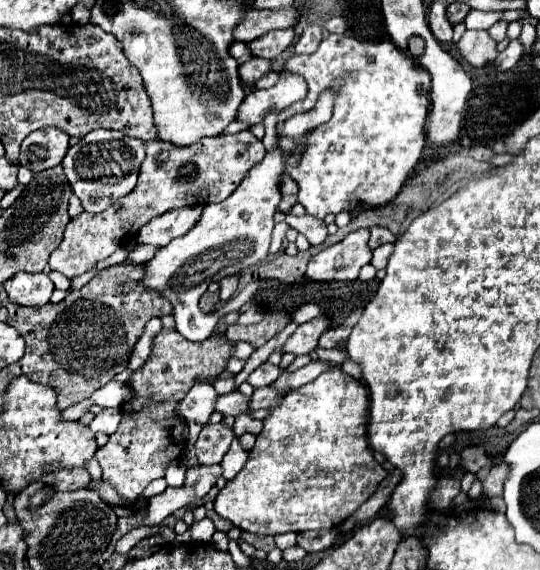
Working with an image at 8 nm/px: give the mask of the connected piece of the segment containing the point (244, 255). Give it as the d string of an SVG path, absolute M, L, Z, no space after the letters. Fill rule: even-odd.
M333 88L323 90L317 98L317 104L311 110L289 116L281 126L281 134L277 134L275 146L267 150L265 158L243 176L237 190L219 204L205 204L201 220L185 236L173 238L167 246L157 248L155 256L143 264L143 288L157 292L173 304L175 328L183 338L193 342L203 342L211 338L217 328L217 322L225 316L223 312L203 314L199 310L199 298L211 282L219 282L225 276L239 274L255 264L261 264L269 256L273 214L277 212L277 204L281 200L279 184L281 176L285 174L285 164L297 164L301 160L301 154L305 152L307 134L311 134L319 124L331 118L335 94L337 92ZM283 134L297 146L297 150L289 156L281 148Z

